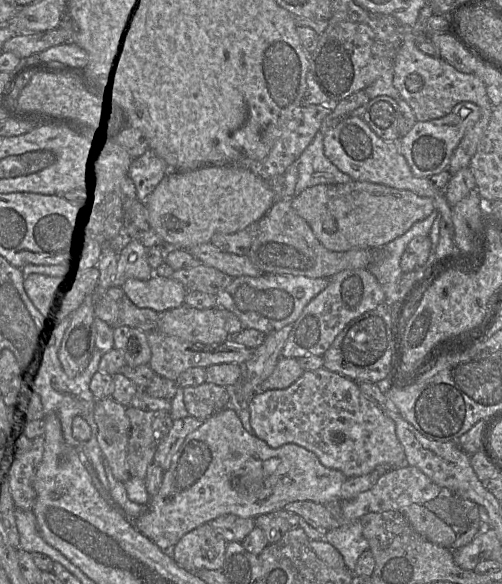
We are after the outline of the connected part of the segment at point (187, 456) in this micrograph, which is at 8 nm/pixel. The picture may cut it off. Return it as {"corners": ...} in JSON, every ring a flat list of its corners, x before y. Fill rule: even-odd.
{"corners":[[228,406,208,417,185,438,164,472,159,491,150,498,145,512,134,519,133,524,162,551,170,552,185,534,225,514,256,518,282,510,285,505,297,501,313,501,322,505,342,502,340,491,346,480,347,477,341,471,325,467,313,452,299,445,288,443,272,448,255,435,249,434,237,411],[240,476,248,479,248,495,242,495,232,486,232,480]]}

